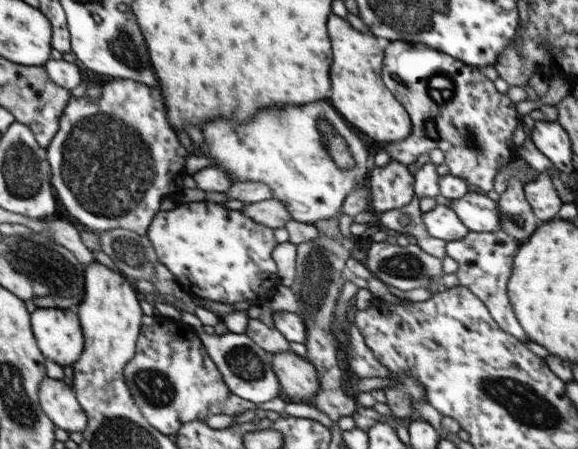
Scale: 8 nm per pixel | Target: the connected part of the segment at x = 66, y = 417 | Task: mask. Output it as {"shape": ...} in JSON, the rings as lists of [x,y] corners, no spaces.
{"shape":[[[48,376],[39,385],[39,397],[46,415],[54,425],[68,433],[83,433],[90,421],[77,394],[63,380]]]}

